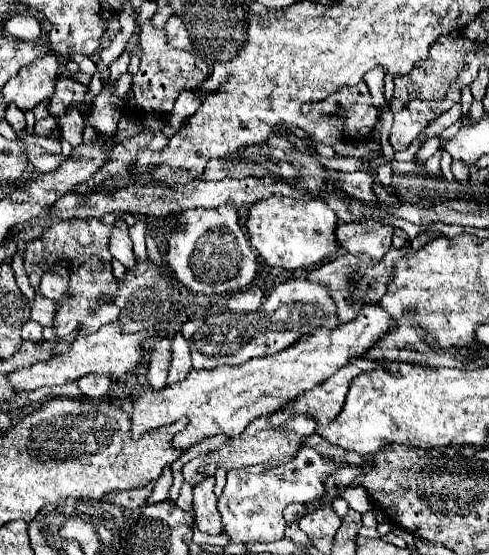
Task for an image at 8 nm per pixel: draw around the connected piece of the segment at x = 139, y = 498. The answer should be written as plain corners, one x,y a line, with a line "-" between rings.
149,481
147,485
143,485
139,489
133,489
133,491
115,491
115,493
109,493
105,499
107,501
115,501
117,505
121,505
125,509
139,509
139,507
145,505
149,495
153,493
153,487
155,487
155,481

